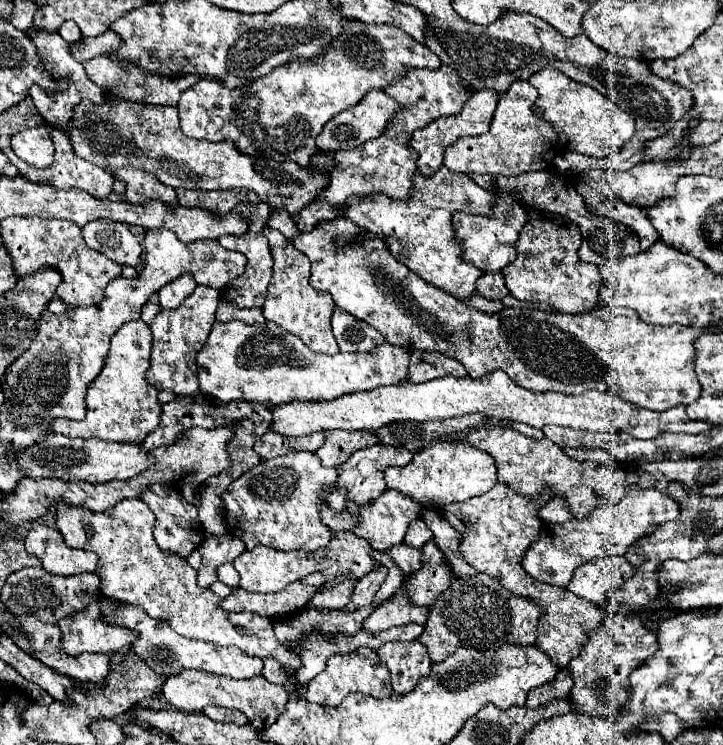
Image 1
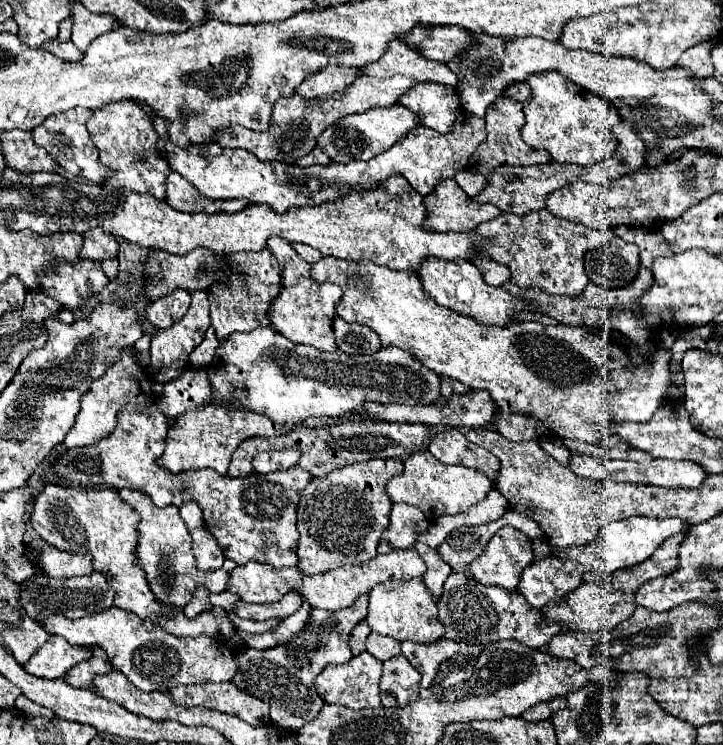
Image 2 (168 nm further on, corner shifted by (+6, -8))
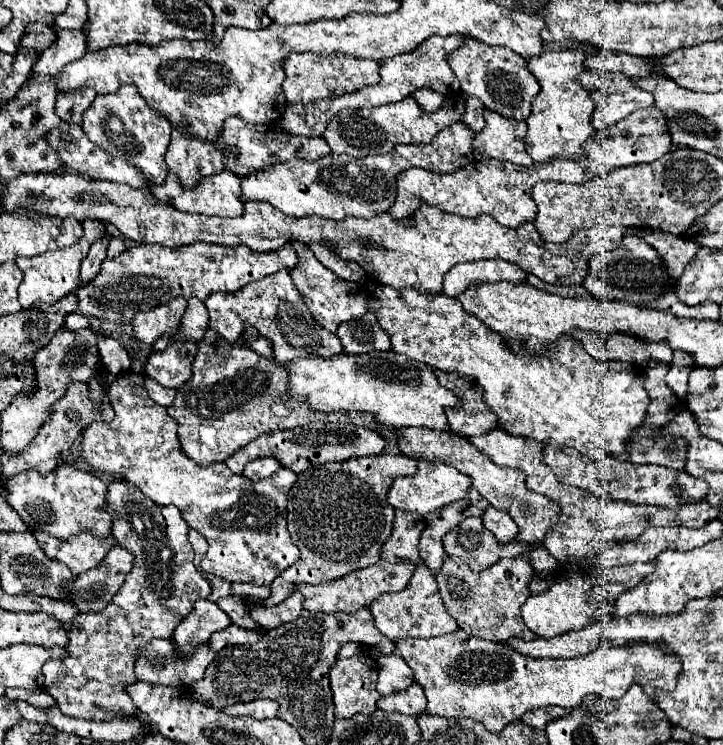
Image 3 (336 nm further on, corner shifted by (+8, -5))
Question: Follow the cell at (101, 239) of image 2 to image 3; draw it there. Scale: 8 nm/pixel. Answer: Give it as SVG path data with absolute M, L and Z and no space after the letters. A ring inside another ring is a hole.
M83 221L81 225L83 225L83 237L75 245L63 247L63 249L57 249L57 251L47 251L47 253L29 257L29 259L19 257L15 261L15 265L23 271L23 283L19 285L19 303L21 303L23 309L27 309L33 303L53 305L79 285L79 265L81 265L83 257L87 257L89 247L95 241L99 241L105 233L103 221Z

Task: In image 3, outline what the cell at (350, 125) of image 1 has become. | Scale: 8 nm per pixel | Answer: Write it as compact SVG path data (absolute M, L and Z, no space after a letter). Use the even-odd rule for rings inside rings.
M461 93L447 95L445 101L443 101L443 105L441 105L437 111L431 111L431 113L429 113L429 111L423 111L421 105L415 101L415 97L405 97L403 101L387 103L387 105L383 105L383 107L345 109L345 111L337 113L337 115L331 119L331 123L327 125L323 137L325 137L325 141L329 143L329 147L331 147L333 153L347 153L347 155L351 155L351 157L383 155L383 153L389 153L389 151L391 151L395 145L399 145L399 143L431 143L433 137L435 137L441 129L449 127L449 125L453 125L453 123L457 123L457 121L461 121L461 115L463 115L463 113L465 113L465 97L463 97Z

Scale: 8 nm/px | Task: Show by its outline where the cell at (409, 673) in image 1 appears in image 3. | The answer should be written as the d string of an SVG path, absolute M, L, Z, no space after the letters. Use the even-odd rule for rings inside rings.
M413 683L409 689L401 693L381 697L377 703L377 707L385 713L403 713L403 715L419 715L425 711L425 705L427 705L427 699L419 683Z

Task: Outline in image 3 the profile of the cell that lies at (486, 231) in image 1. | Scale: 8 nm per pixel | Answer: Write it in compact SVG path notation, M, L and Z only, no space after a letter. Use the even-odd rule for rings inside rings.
M475 261L459 263L445 274L442 292L447 297L459 297L475 283L527 283L527 273L507 261Z

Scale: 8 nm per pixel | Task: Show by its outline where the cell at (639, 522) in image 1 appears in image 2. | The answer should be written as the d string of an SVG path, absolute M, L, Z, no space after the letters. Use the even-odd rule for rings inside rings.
M631 516L627 520L613 520L607 528L603 528L597 536L597 540L593 540L593 544L585 544L585 546L573 546L567 548L567 552L557 552L551 546L551 554L547 558L535 560L533 564L529 564L523 574L521 574L521 582L517 586L517 590L527 598L527 602L537 608L543 610L549 604L559 604L561 600L565 600L565 596L569 592L573 592L575 588L581 586L581 576L585 572L601 572L601 574L611 574L615 570L621 568L631 568L643 560L647 560L659 544L663 544L669 536L687 530L681 520L677 518L669 518L669 520L655 520L655 518L645 518L645 516Z

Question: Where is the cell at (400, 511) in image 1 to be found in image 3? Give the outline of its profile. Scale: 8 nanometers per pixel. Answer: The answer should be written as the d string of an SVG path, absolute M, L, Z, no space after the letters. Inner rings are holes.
M395 511L395 523L393 533L381 547L381 559L389 563L397 561L411 561L419 563L419 537L425 529L425 519L417 513L407 511Z

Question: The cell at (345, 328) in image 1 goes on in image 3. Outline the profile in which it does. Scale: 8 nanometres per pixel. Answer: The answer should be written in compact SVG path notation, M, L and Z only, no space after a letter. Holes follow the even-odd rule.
M371 311L359 319L351 319L339 325L337 337L341 339L345 351L355 353L355 355L391 349L387 333L379 327L377 315Z

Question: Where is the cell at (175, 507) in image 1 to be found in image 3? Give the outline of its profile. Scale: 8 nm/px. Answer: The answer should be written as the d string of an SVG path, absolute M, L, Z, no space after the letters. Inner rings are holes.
M115 479L107 487L107 509L113 519L113 537L135 555L135 565L111 603L99 613L79 613L71 623L65 659L51 659L43 667L45 691L57 701L63 715L87 721L111 721L137 711L125 687L135 683L139 649L151 639L173 637L175 627L191 613L197 599L211 593L209 581L193 565L187 539L189 525L175 505L161 507L149 497Z

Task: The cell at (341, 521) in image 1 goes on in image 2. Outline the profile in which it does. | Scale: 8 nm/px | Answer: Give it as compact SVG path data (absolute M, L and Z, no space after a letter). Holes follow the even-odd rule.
M373 458L337 468L325 478L313 478L301 492L297 510L297 530L301 534L297 566L305 574L319 574L343 564L357 564L375 558L375 548L389 524L389 510L393 504L385 494L385 484L391 476L401 472L401 460Z

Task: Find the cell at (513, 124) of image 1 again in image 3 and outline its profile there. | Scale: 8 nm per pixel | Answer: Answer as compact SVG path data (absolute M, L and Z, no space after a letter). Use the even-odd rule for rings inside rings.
M485 109L485 121L485 129L473 139L473 149L481 161L501 159L523 167L533 165L533 159L525 151L523 143L527 123L501 117L499 113L493 113L489 109Z

